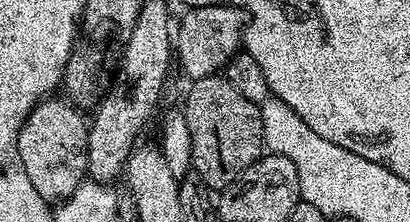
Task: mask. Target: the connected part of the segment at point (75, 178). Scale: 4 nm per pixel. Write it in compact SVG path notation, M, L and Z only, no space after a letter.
M46 96L38 102L37 107L27 116L17 141L19 160L23 160L23 168L27 168L31 185L50 204L60 204L69 198L81 182L86 181L89 168L89 126L86 119L85 122L81 119L81 114L73 107L76 105L72 101L57 97Z

